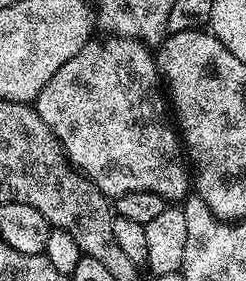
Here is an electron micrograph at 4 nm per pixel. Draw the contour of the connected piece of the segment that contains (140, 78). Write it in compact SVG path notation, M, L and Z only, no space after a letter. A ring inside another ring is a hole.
M94 37L83 48L79 48L79 52L75 52L75 56L71 56L71 60L67 60L67 64L63 64L63 68L59 68L55 72L55 76L47 81L47 86L37 96L36 112L43 120L43 124L47 124L47 128L51 128L51 132L57 137L57 142L64 150L73 169L81 171L85 177L90 178L105 193L106 198L116 200L122 198L127 192L155 192L170 203L180 203L190 193L191 170L187 165L186 155L183 153L183 142L179 137L178 127L171 121L171 110L167 105L166 95L163 93L163 79L159 73L158 59L155 57L154 51L137 38L105 37L109 38Z

